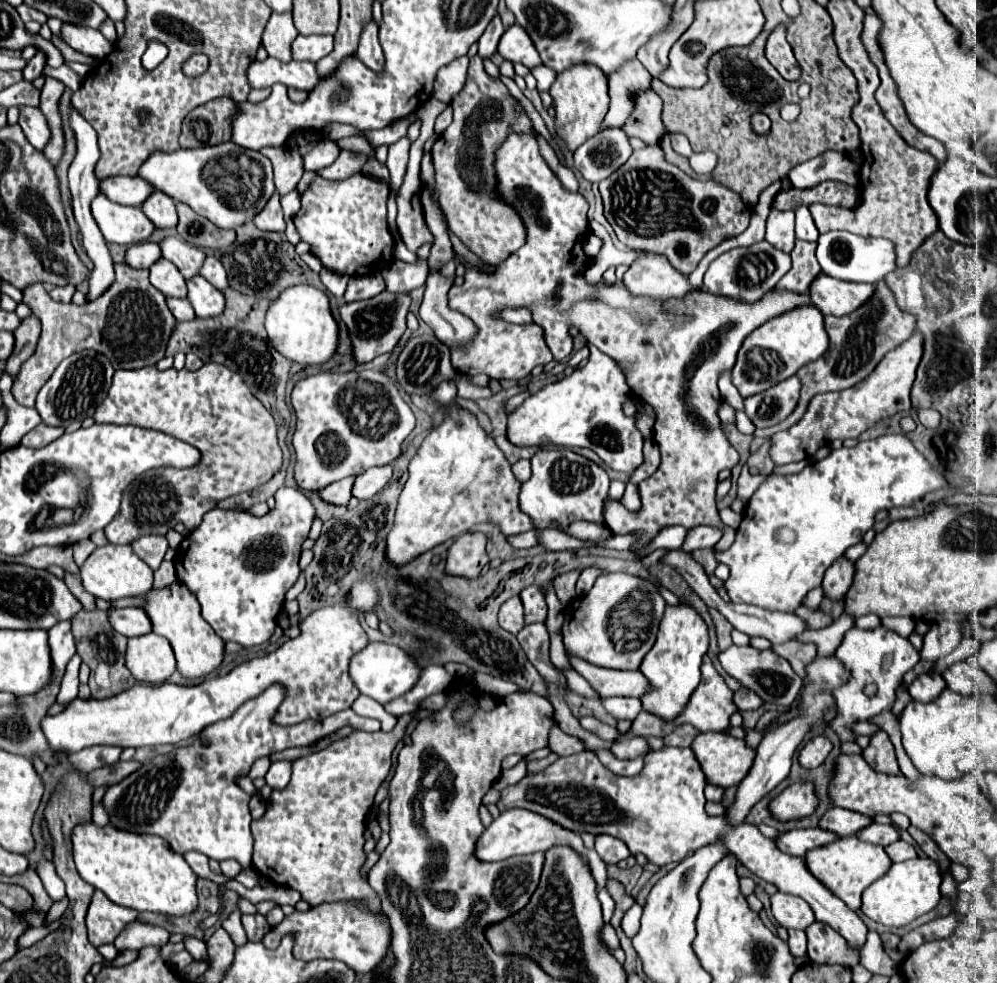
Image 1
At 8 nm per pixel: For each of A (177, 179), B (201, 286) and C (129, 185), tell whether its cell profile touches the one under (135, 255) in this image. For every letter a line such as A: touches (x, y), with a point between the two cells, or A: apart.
A: apart
B: apart
C: apart

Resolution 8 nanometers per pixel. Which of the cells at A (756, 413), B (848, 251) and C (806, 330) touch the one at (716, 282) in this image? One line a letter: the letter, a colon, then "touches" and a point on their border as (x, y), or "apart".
A: apart
B: apart
C: apart

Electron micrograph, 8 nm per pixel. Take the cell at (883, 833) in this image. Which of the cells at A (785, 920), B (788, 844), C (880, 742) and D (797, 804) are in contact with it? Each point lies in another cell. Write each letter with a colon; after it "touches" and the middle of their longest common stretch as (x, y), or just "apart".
A: apart
B: apart
C: apart
D: apart

